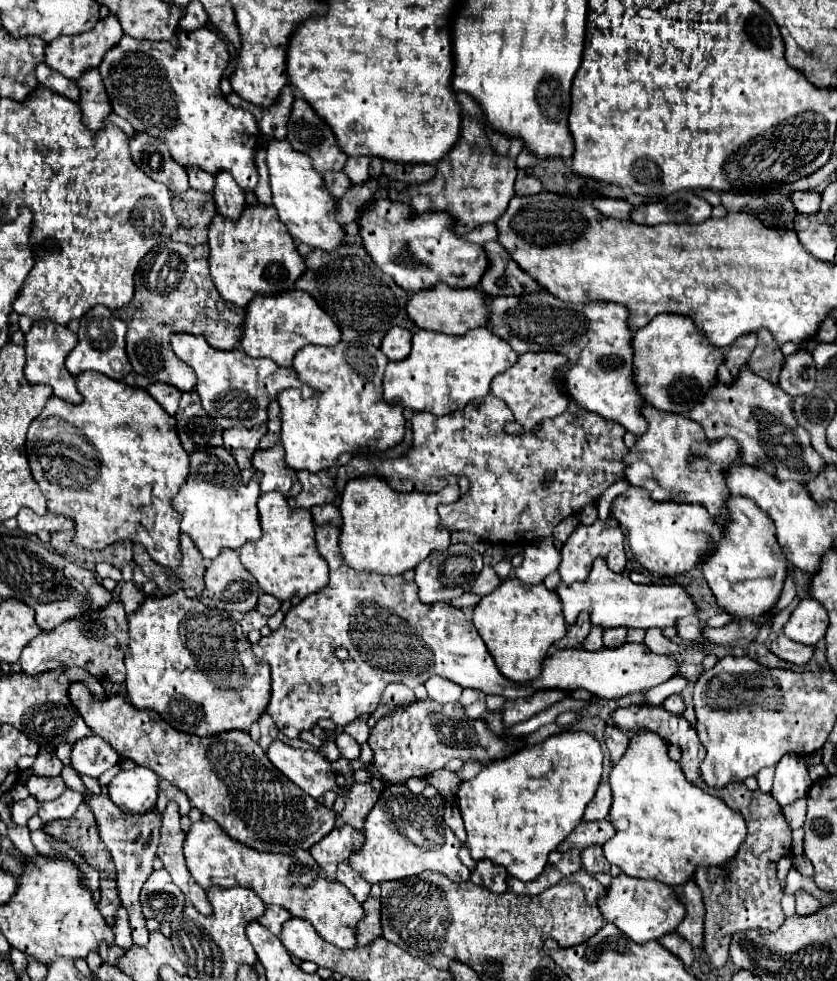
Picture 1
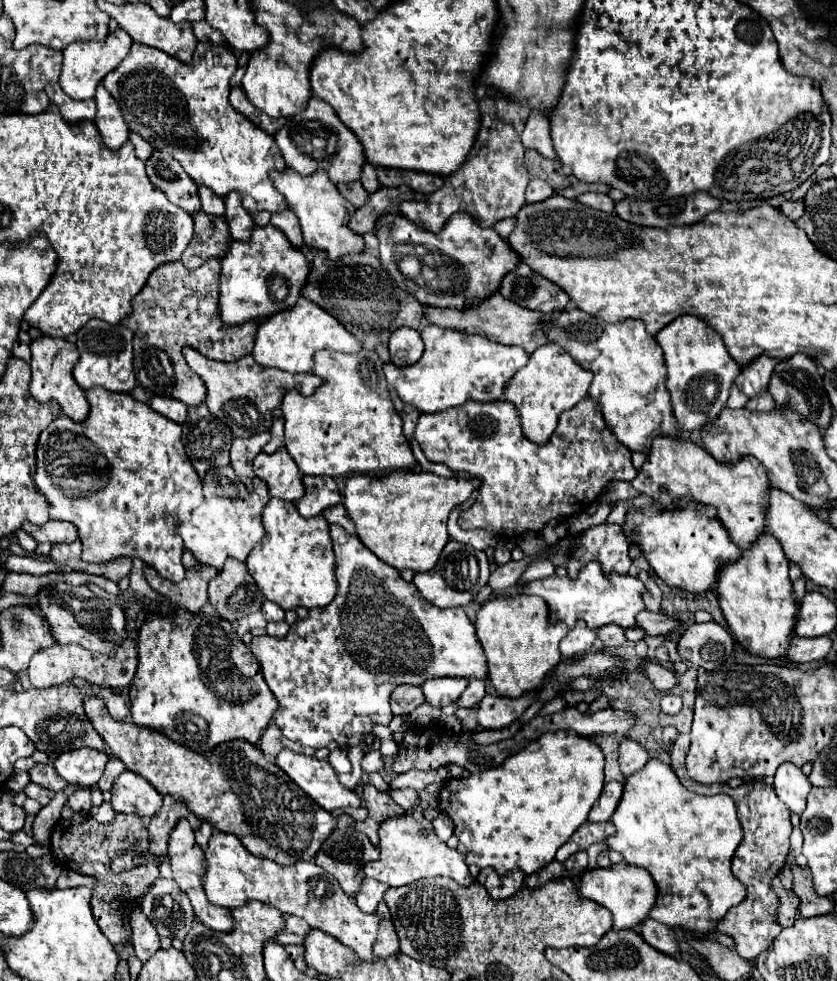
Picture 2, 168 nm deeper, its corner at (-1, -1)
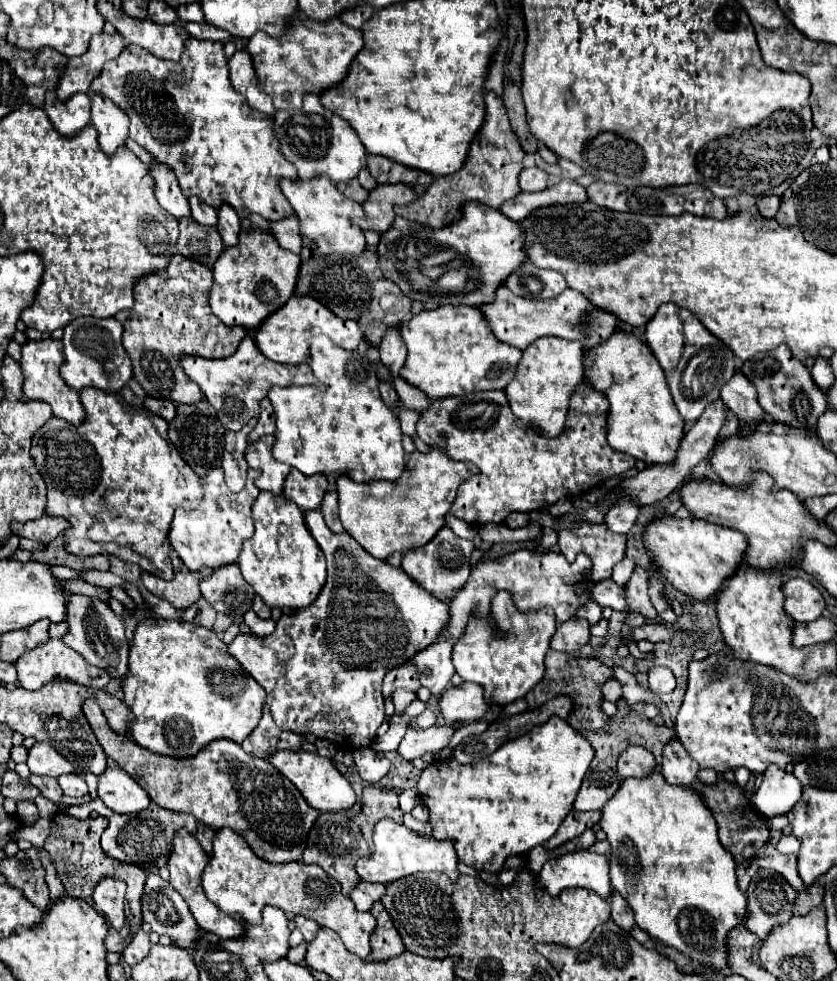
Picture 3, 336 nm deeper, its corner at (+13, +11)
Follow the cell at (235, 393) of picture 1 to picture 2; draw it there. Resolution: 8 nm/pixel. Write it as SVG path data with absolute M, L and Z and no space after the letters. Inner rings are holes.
M184 347L182 353L184 353L188 367L194 373L198 373L206 385L206 405L208 405L210 413L214 417L222 419L230 427L234 437L270 431L272 411L276 407L280 407L282 397L288 393L288 389L300 389L300 385L298 385L300 375L292 375L288 371L280 371L280 369L272 369L272 367L260 367L252 359L252 355L226 363L226 361L208 359L192 347Z

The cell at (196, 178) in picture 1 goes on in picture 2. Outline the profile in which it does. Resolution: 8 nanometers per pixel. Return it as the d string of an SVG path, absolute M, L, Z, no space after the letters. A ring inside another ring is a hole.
M198 185L198 195L202 201L202 211L206 211L208 215L224 215L224 199L214 195L212 189Z

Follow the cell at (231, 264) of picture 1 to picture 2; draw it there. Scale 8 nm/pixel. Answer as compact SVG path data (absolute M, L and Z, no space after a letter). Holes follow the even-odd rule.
M274 225L258 227L248 241L230 241L220 259L220 315L228 325L258 321L292 307L300 297L310 263Z

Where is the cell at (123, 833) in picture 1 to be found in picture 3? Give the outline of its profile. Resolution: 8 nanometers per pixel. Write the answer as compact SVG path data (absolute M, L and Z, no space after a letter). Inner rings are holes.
M138 929L138 931L134 933L132 941L128 943L128 947L126 947L124 953L122 953L124 963L126 963L126 965L136 965L136 963L140 963L142 959L148 957L150 947L152 947L152 943L150 943L150 939L148 939L148 933L146 933L144 929Z

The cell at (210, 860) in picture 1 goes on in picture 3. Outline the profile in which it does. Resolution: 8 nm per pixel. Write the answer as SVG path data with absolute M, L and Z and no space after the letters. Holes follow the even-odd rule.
M222 829L214 837L214 853L202 873L202 887L206 897L226 915L250 925L262 923L262 909L266 905L278 907L288 915L302 915L314 919L318 925L336 931L350 953L366 959L370 955L370 935L376 929L372 913L356 911L350 897L342 895L336 879L330 879L320 867L304 863L272 865L258 859L248 843L234 831Z

